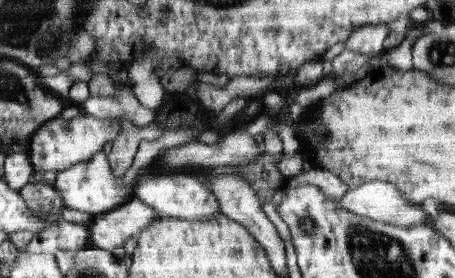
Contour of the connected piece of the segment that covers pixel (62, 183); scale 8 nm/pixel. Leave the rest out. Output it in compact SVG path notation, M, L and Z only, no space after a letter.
M104 151L97 152L92 158L77 162L64 170L57 172L53 187L60 192L65 208L88 212L91 215L110 212L134 198L135 182L124 182L121 177L112 173L109 160Z

